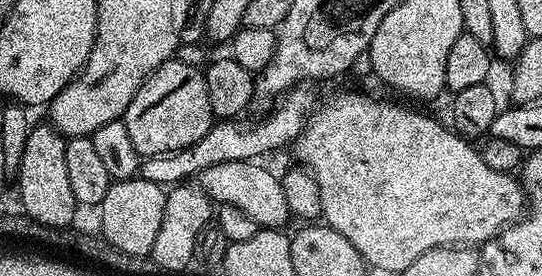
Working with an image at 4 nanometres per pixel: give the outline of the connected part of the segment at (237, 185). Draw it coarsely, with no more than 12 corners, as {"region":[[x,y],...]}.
{"region":[[253,160],[221,162],[197,183],[216,205],[262,227],[292,219],[279,176]]}

